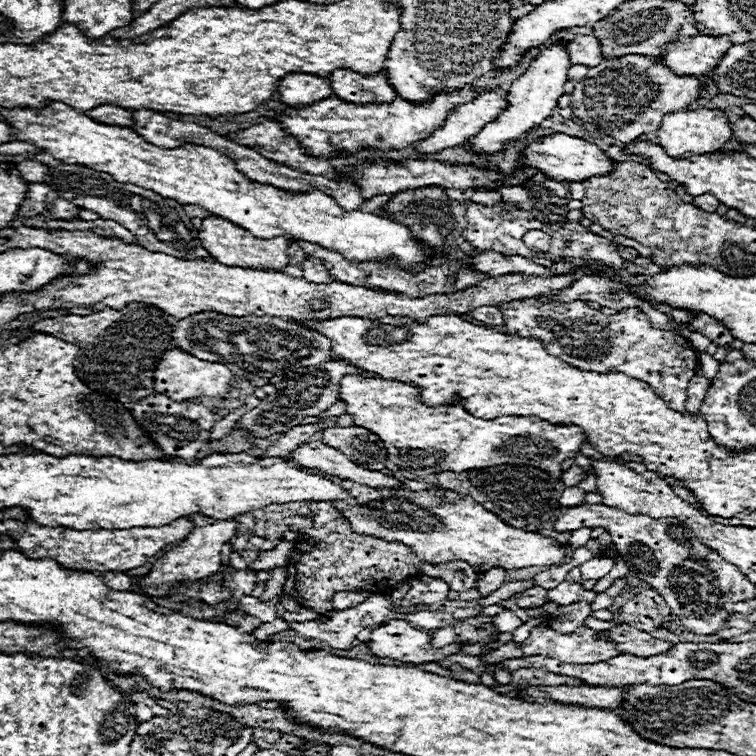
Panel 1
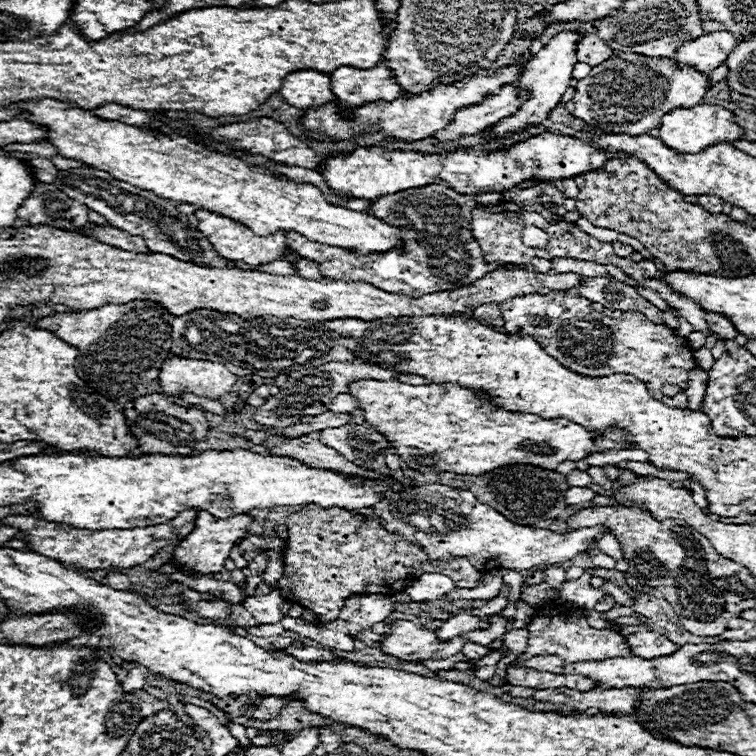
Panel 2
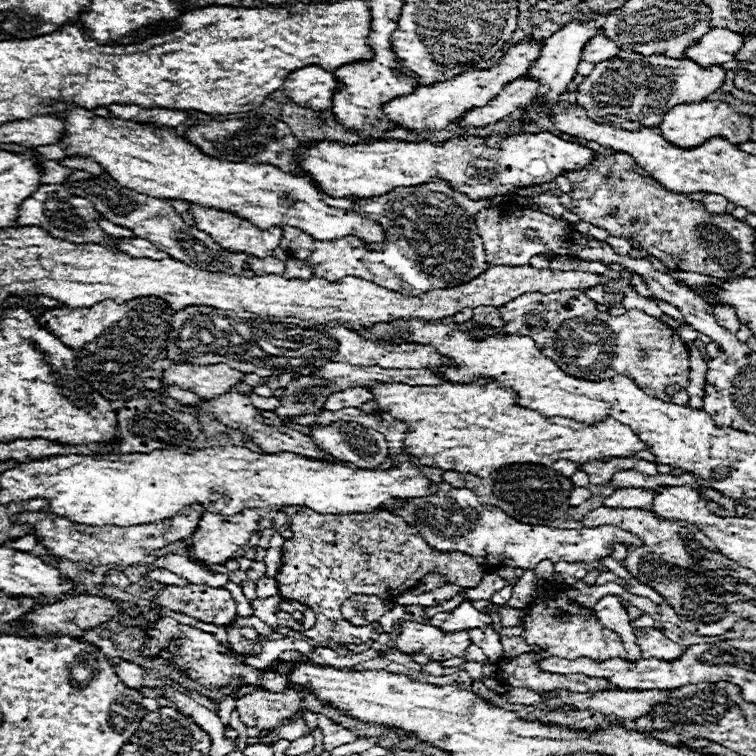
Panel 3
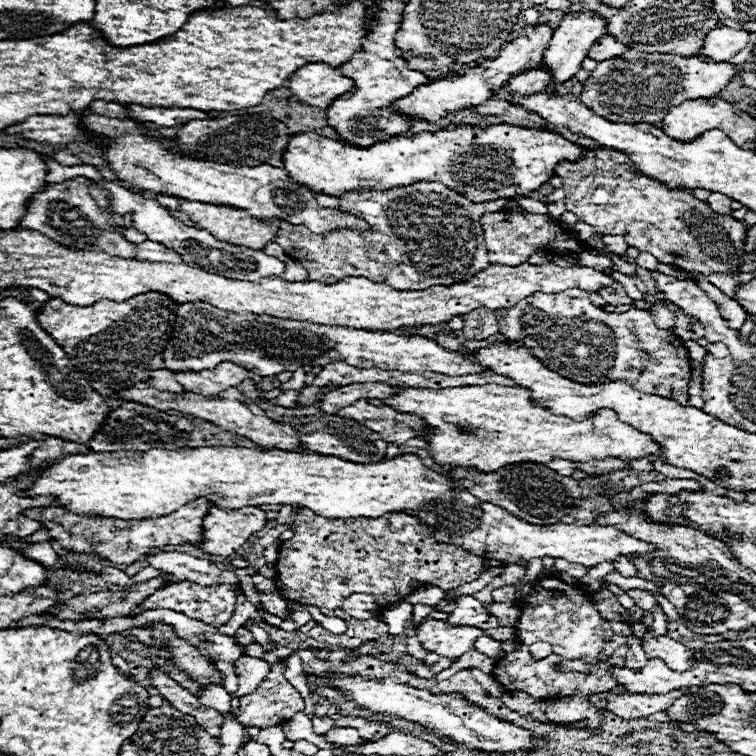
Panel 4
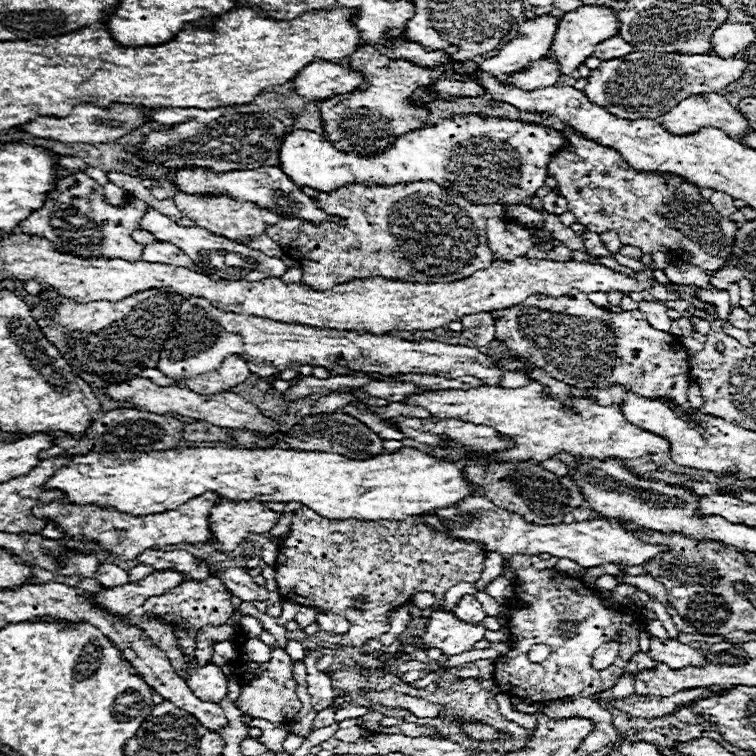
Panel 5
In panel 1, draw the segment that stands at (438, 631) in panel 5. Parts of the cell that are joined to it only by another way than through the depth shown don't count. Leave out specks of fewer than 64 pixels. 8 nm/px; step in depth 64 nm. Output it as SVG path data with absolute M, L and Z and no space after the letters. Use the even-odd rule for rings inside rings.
M390 620L388 624L376 628L372 632L372 640L368 642L370 646L370 652L376 654L376 656L382 656L382 658L392 658L392 660L402 660L402 662L408 662L408 664L422 664L422 662L440 662L452 654L456 654L460 650L460 642L452 642L444 648L432 648L430 644L430 636L418 628L412 628L406 620Z

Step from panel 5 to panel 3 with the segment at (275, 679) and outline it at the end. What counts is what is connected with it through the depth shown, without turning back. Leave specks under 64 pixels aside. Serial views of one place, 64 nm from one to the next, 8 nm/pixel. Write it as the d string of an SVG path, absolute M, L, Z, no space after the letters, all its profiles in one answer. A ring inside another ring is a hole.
M256 690L248 696L236 700L236 710L240 714L240 722L244 726L254 728L278 728L280 720L298 714L302 708L302 696L294 690L282 690L280 694L272 694L270 690Z

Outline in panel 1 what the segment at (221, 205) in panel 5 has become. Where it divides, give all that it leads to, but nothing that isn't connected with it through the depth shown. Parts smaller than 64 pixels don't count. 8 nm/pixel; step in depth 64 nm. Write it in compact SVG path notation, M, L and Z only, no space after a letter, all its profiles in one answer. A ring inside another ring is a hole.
M206 216L202 220L200 240L208 248L208 252L212 254L214 260L218 260L222 264L228 264L228 266L258 268L258 270L282 270L288 264L288 256L286 256L288 240L284 236L260 240L260 238L252 236L248 230L244 230L244 228L224 220L220 216Z

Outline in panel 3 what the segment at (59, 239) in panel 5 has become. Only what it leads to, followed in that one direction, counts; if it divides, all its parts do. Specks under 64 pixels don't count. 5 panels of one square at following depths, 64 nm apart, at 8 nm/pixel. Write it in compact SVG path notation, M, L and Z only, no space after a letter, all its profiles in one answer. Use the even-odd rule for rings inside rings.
M42 184L32 198L26 198L20 206L20 226L38 226L42 230L48 230L54 238L76 242L76 244L88 244L96 242L112 252L120 252L118 238L110 238L100 226L98 226L100 212L88 202L88 198L80 198L70 192L70 186L66 184Z

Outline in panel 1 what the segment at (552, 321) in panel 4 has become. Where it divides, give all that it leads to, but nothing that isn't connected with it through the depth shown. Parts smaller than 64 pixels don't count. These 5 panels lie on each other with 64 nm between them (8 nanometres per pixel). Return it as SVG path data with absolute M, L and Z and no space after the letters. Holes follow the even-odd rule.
M524 298L520 302L506 302L498 306L504 316L504 326L508 328L508 334L524 334L534 336L544 342L544 348L548 354L560 358L562 362L568 362L570 366L576 366L578 370L588 372L622 372L636 380L648 382L656 394L668 404L668 408L676 412L686 412L686 390L692 376L696 376L698 358L696 350L692 350L692 344L678 336L674 330L658 330L652 328L648 316L638 308L626 308L620 310L614 316L604 316L598 310L592 310L586 302L540 302L538 298Z

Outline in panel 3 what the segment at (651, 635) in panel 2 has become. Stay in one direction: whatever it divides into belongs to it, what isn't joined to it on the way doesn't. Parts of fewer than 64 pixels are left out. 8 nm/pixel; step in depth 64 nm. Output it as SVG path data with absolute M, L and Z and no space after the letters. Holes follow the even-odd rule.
M634 628L634 634L636 634L638 646L640 646L644 658L660 658L660 660L672 662L672 660L680 658L686 650L684 646L666 638L656 628Z

